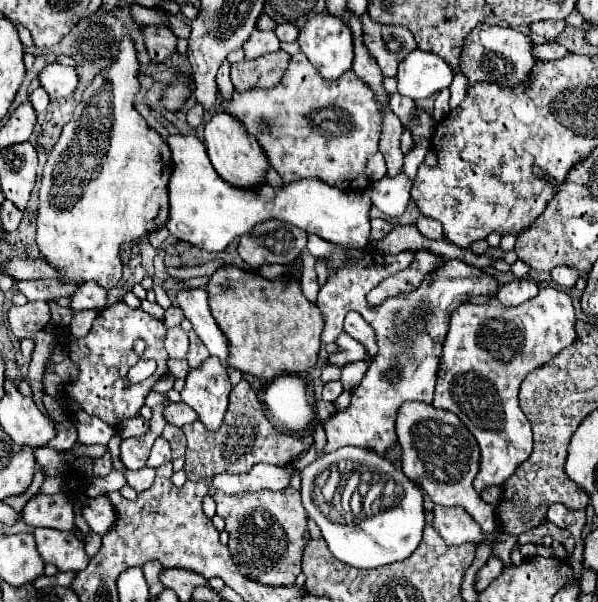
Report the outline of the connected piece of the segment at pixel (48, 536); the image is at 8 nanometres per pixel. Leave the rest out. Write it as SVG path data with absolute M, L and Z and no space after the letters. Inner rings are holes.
M36 529L36 547L46 563L58 567L58 571L82 571L90 557L84 551L84 541L72 533L58 529Z

